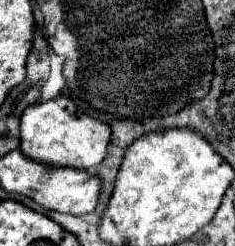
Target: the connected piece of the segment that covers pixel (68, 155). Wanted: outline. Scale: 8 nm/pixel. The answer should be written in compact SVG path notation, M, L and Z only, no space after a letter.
M58 95L44 103L28 105L22 113L20 131L22 131L20 149L24 155L42 163L76 167L86 171L102 163L102 159L106 157L106 149L110 145L110 135L112 135L112 129L108 123L78 111L76 103L66 95Z

